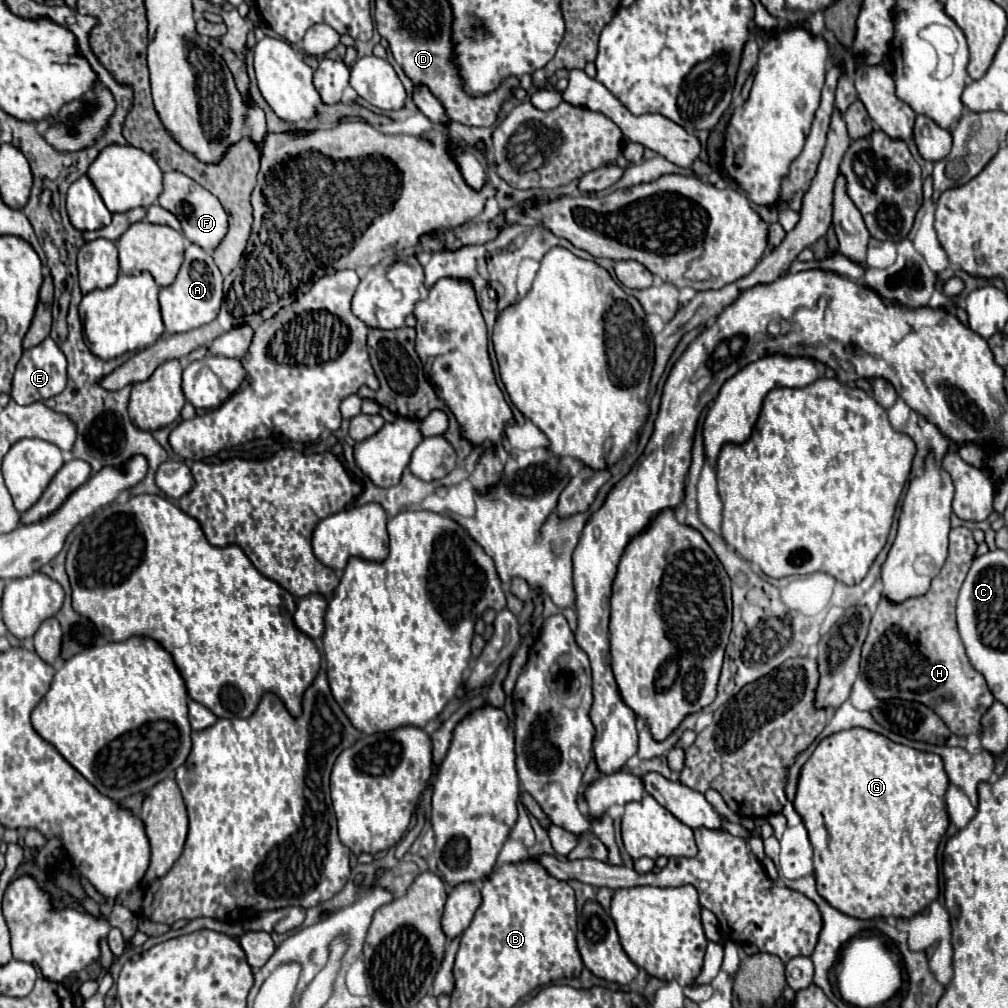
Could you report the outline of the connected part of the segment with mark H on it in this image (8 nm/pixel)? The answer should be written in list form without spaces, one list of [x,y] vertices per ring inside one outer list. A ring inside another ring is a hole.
[[[955,527],[949,533],[949,555],[925,595],[903,603],[881,597],[873,615],[861,655],[861,677],[879,699],[917,701],[935,711],[951,733],[979,733],[979,717],[993,697],[983,675],[971,669],[963,641],[955,625],[955,601],[959,587],[975,559],[977,543],[969,529]]]

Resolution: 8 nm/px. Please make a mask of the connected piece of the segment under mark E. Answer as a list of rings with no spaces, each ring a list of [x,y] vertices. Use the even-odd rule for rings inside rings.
[[[47,337],[45,341],[41,341],[39,345],[25,349],[15,375],[13,375],[13,387],[11,387],[11,397],[19,403],[19,405],[29,405],[35,401],[47,401],[55,395],[59,395],[67,385],[67,359],[63,357],[63,351],[55,345],[55,341],[51,341],[51,337]]]

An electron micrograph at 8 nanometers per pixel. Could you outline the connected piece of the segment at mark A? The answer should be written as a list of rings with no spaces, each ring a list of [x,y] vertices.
[[[189,243],[185,251],[185,261],[181,265],[177,279],[169,287],[161,287],[159,291],[159,305],[161,305],[161,317],[163,317],[165,331],[185,333],[205,323],[211,323],[217,317],[219,307],[223,303],[221,285],[223,285],[223,275],[213,263],[213,257],[207,251],[199,249],[197,245]]]

